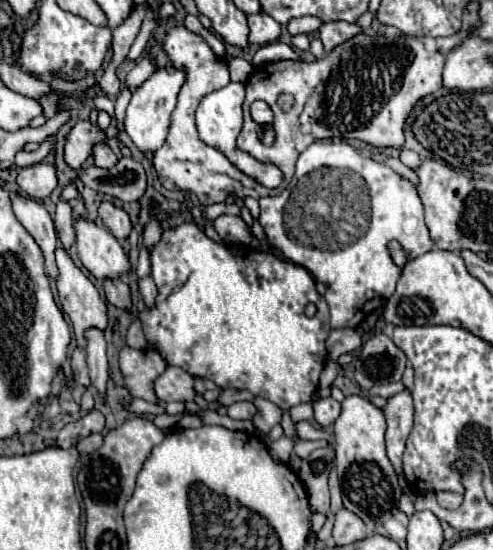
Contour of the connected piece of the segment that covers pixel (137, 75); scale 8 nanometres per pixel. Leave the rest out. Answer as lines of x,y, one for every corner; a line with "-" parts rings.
142,58
142,60
136,62
136,66
128,72
128,76
126,76
126,88
128,88
130,92
138,90
138,88
152,76
152,72
154,72
154,66
152,66
150,58

